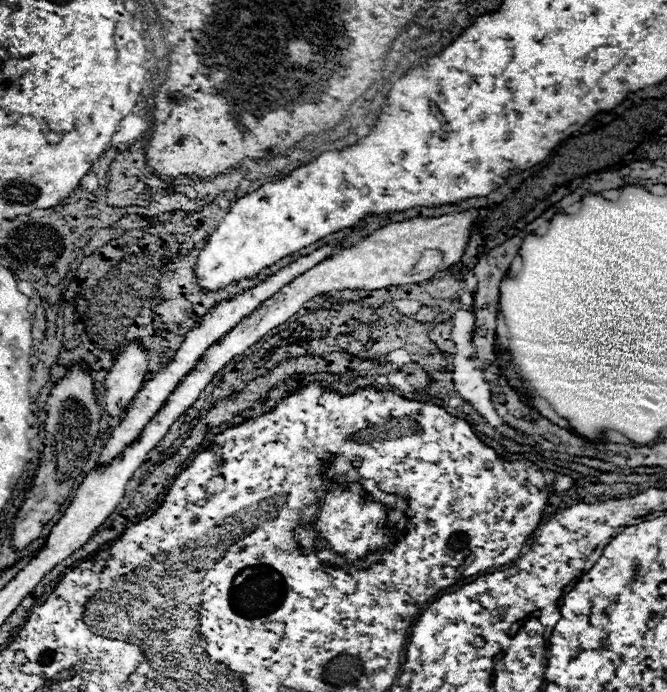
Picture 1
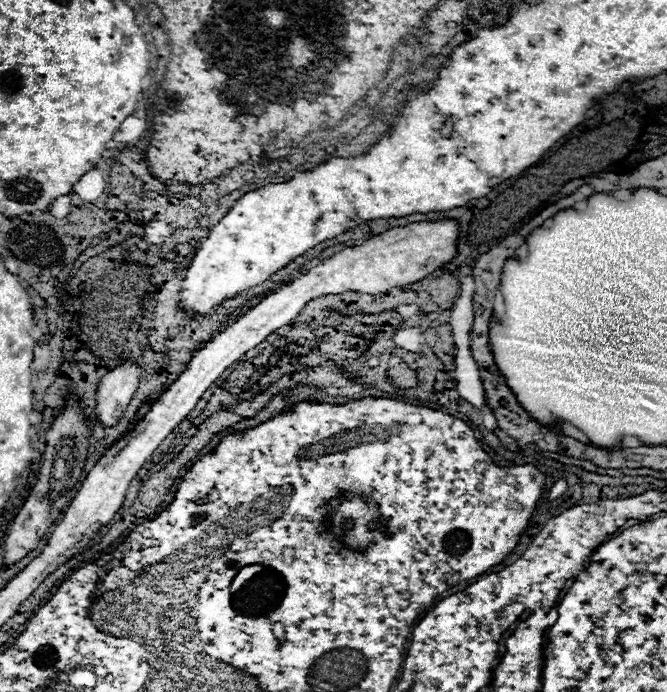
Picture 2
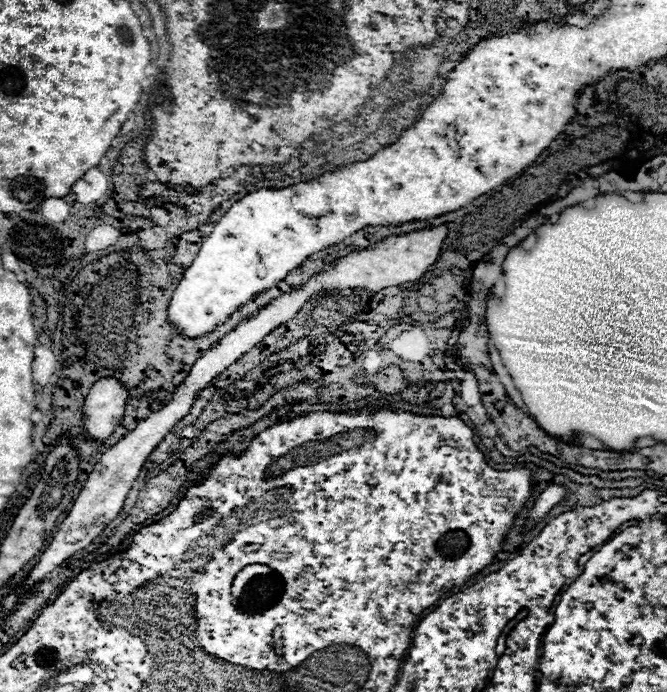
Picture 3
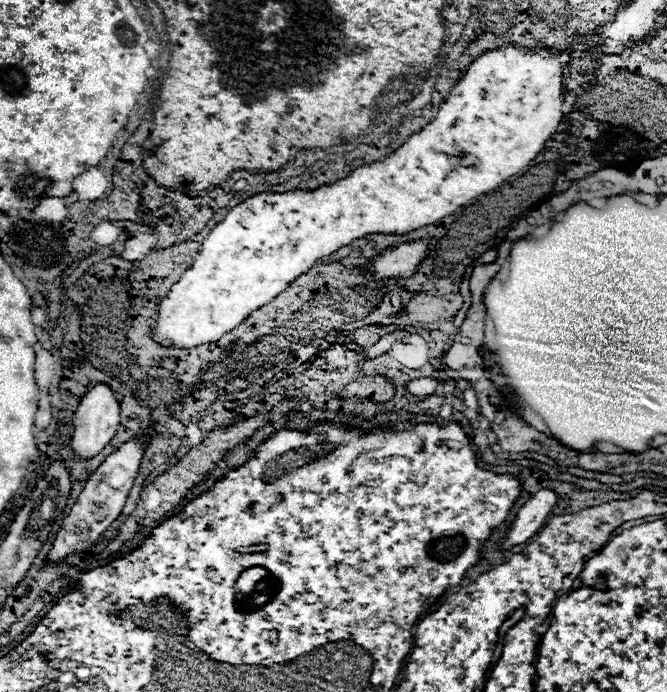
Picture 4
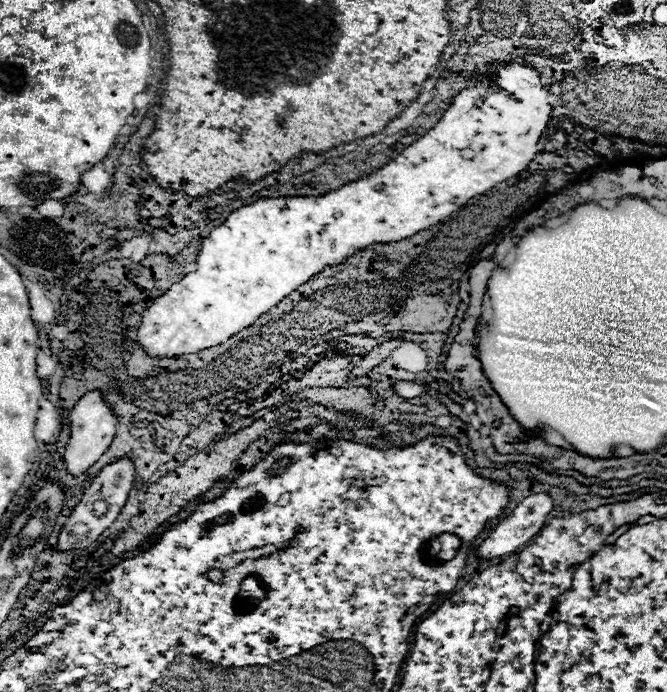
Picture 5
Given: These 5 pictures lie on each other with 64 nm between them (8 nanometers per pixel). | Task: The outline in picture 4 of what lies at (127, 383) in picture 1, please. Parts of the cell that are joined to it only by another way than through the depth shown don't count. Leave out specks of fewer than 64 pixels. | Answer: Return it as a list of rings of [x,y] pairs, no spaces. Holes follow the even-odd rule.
[[[96,384],[92,390],[88,390],[74,410],[74,434],[70,448],[78,460],[94,458],[104,446],[114,438],[116,428],[120,424],[120,406],[112,394],[112,390],[106,384]]]

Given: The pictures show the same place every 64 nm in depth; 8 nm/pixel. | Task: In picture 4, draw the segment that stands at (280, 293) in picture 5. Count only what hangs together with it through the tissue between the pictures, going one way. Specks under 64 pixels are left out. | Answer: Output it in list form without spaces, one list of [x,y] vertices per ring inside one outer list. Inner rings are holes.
[[[508,46],[504,50],[486,52],[484,56],[480,56],[478,60],[474,60],[470,64],[470,68],[466,70],[464,78],[456,84],[456,88],[452,90],[452,94],[440,106],[440,112],[436,114],[436,118],[428,126],[424,126],[418,134],[412,134],[402,148],[398,148],[396,152],[392,152],[384,160],[368,164],[368,166],[360,166],[350,176],[346,176],[344,180],[334,182],[330,186],[320,186],[316,190],[284,192],[284,194],[256,194],[256,196],[244,200],[242,204],[234,206],[226,214],[226,218],[202,242],[202,248],[200,248],[200,252],[198,252],[192,268],[186,270],[186,274],[170,288],[168,296],[164,296],[160,300],[160,304],[158,304],[158,318],[156,318],[156,324],[150,328],[150,338],[156,340],[162,346],[170,344],[172,348],[196,348],[196,346],[202,346],[202,344],[212,344],[212,342],[220,340],[226,332],[230,332],[236,326],[240,326],[254,310],[260,310],[264,304],[268,304],[272,298],[276,298],[280,292],[284,292],[290,286],[290,282],[294,282],[300,274],[308,272],[318,260],[322,260],[328,254],[334,254],[338,248],[348,246],[354,240],[364,238],[368,234],[408,234],[408,232],[412,232],[416,228],[430,226],[430,224],[440,222],[442,218],[454,214],[460,206],[466,206],[472,198],[476,198],[476,196],[480,196],[484,192],[494,190],[504,180],[508,180],[510,176],[514,176],[522,168],[526,168],[538,156],[538,152],[544,148],[546,140],[556,132],[556,126],[562,120],[562,86],[560,86],[560,76],[562,76],[562,68],[568,62],[570,62],[570,54],[568,52],[566,54],[548,54],[544,48],[540,52],[532,52],[532,54],[526,52],[526,50],[518,50],[514,46]]]

